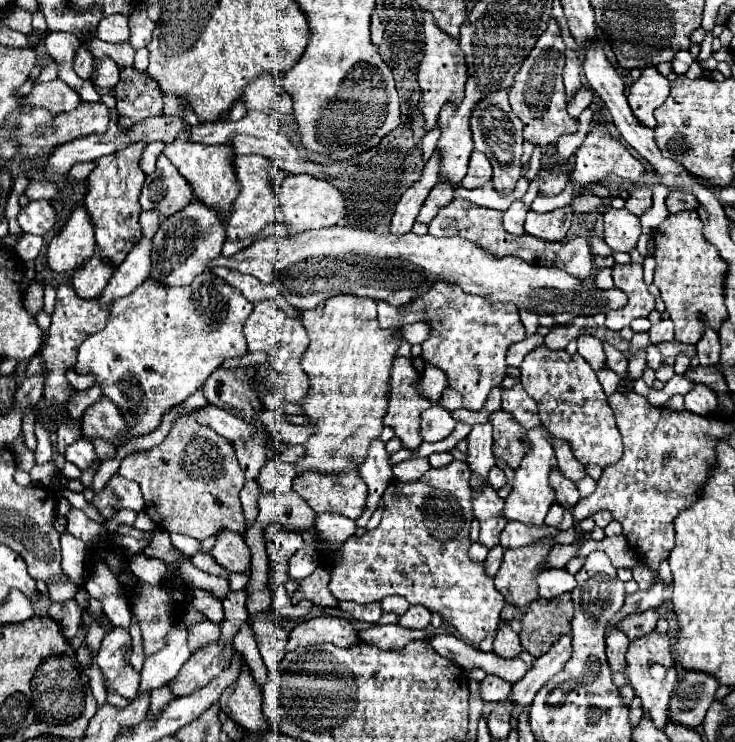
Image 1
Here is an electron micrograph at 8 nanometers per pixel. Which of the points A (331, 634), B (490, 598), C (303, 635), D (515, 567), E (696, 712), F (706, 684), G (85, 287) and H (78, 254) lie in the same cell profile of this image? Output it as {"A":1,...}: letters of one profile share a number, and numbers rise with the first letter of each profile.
{"A":1,"B":2,"C":1,"D":3,"E":4,"F":4,"G":5,"H":6}

